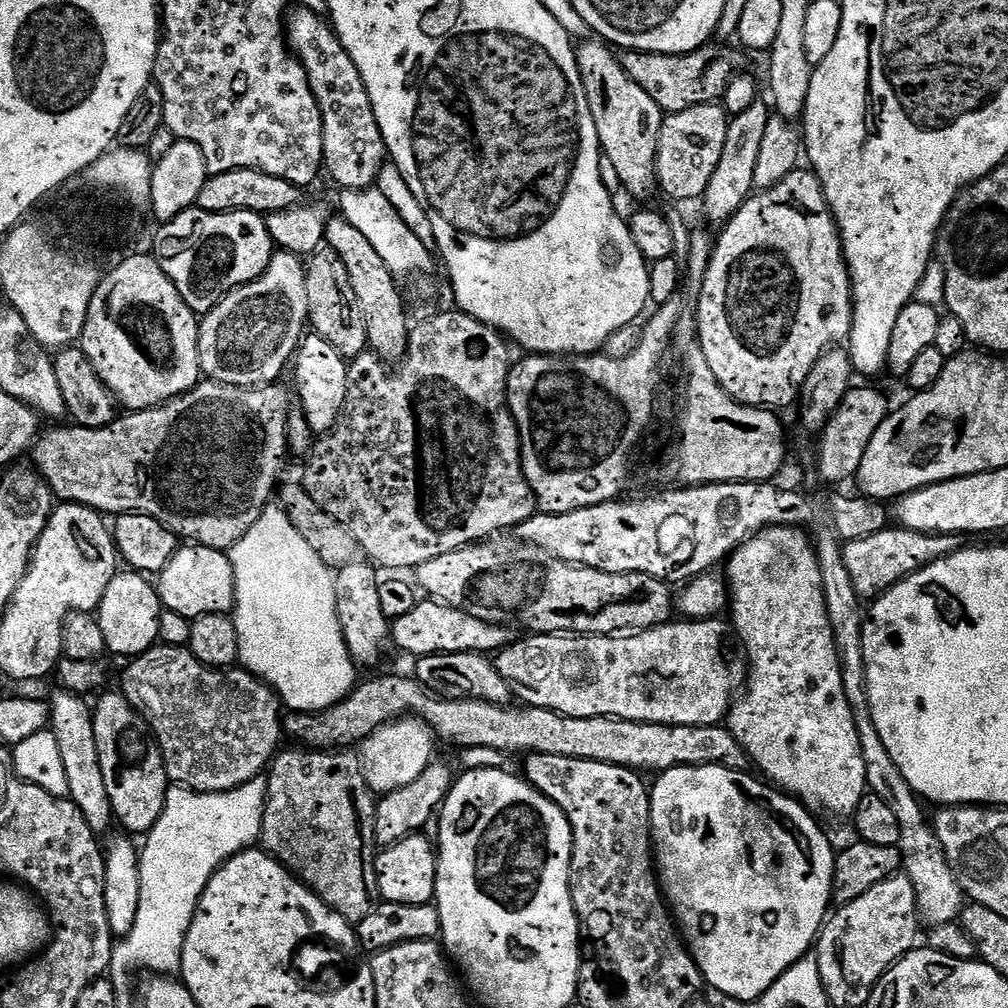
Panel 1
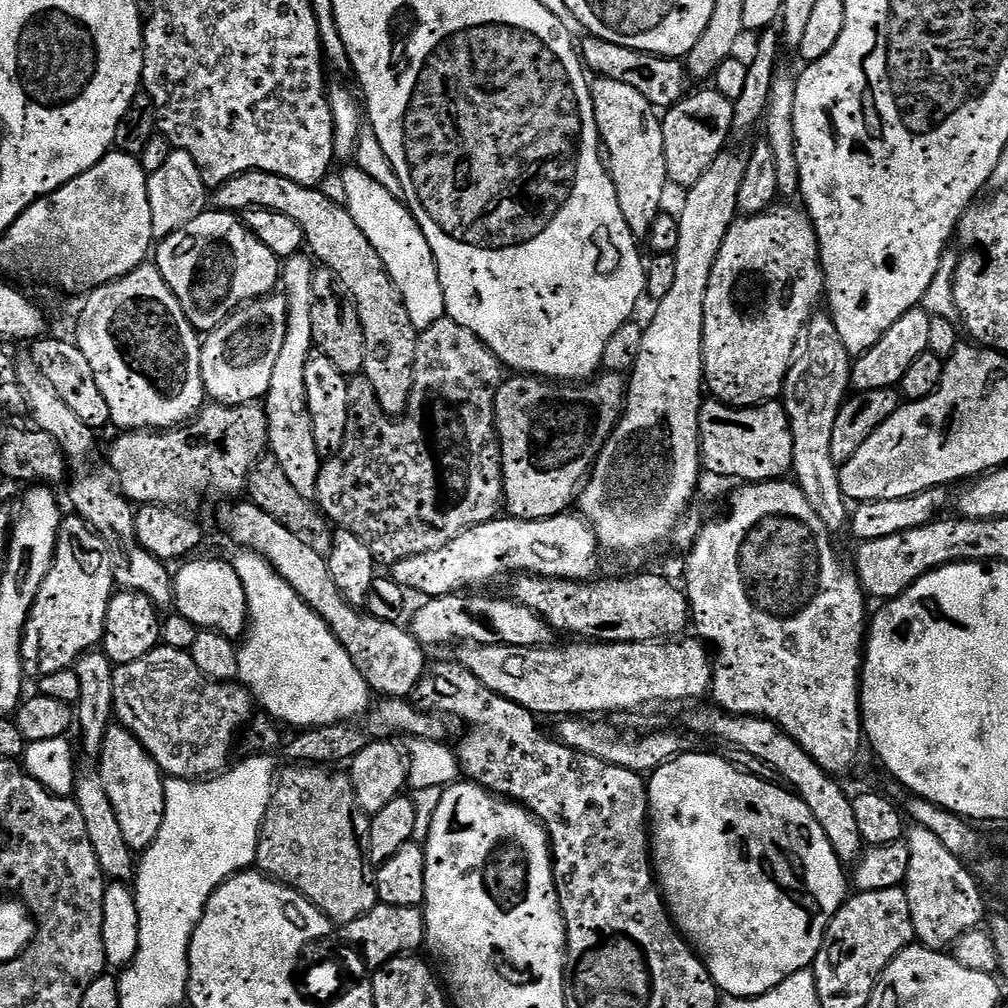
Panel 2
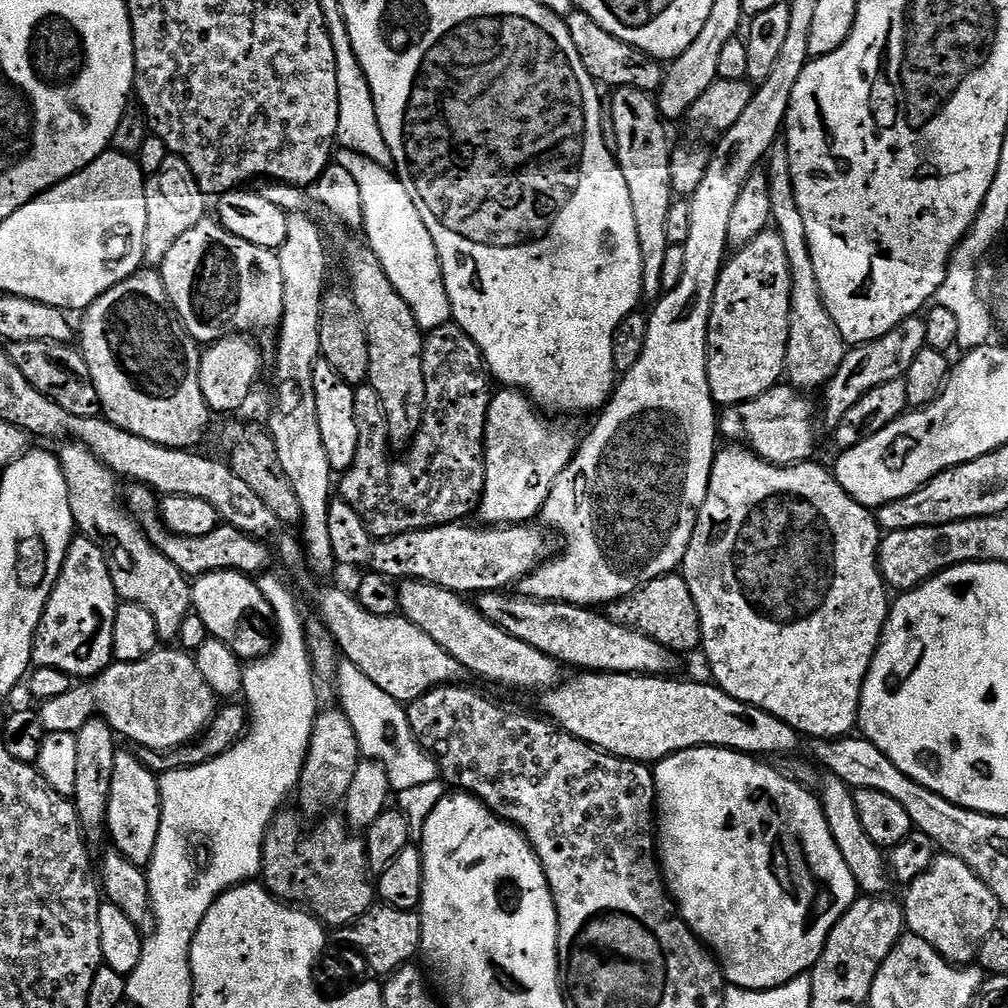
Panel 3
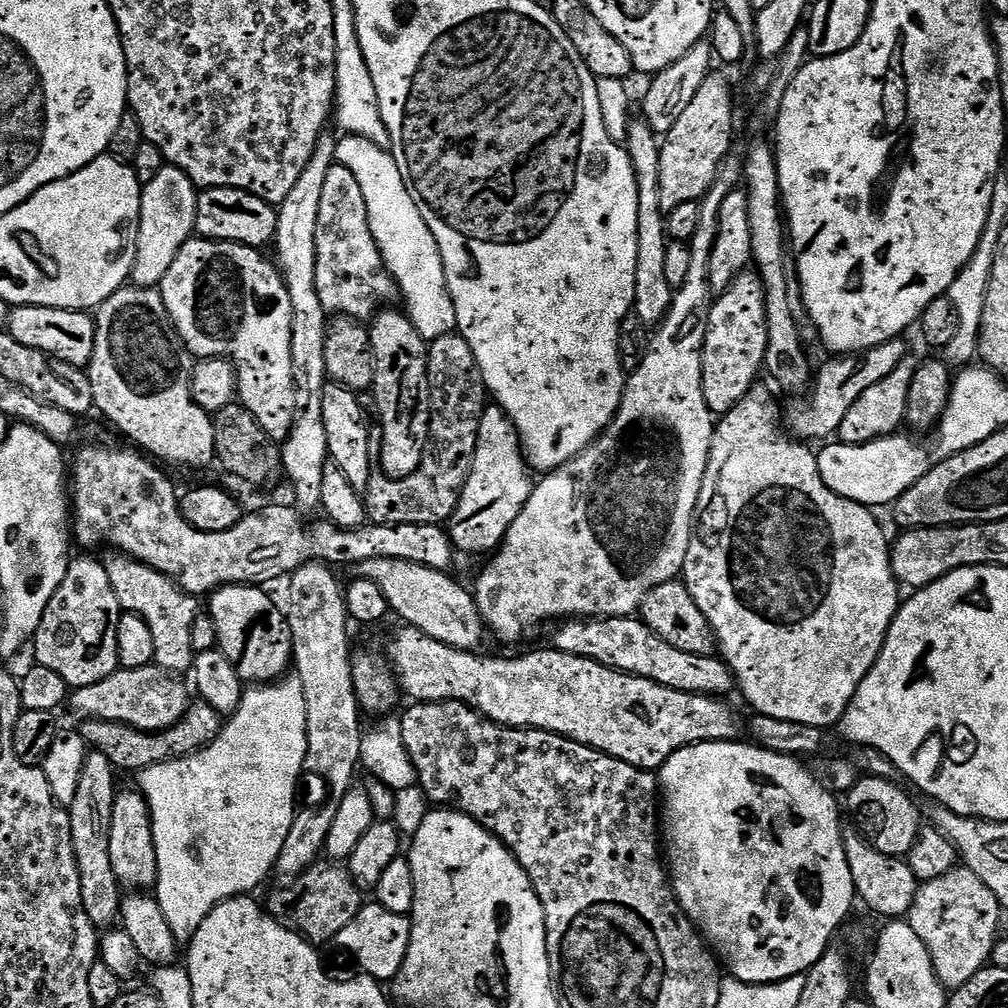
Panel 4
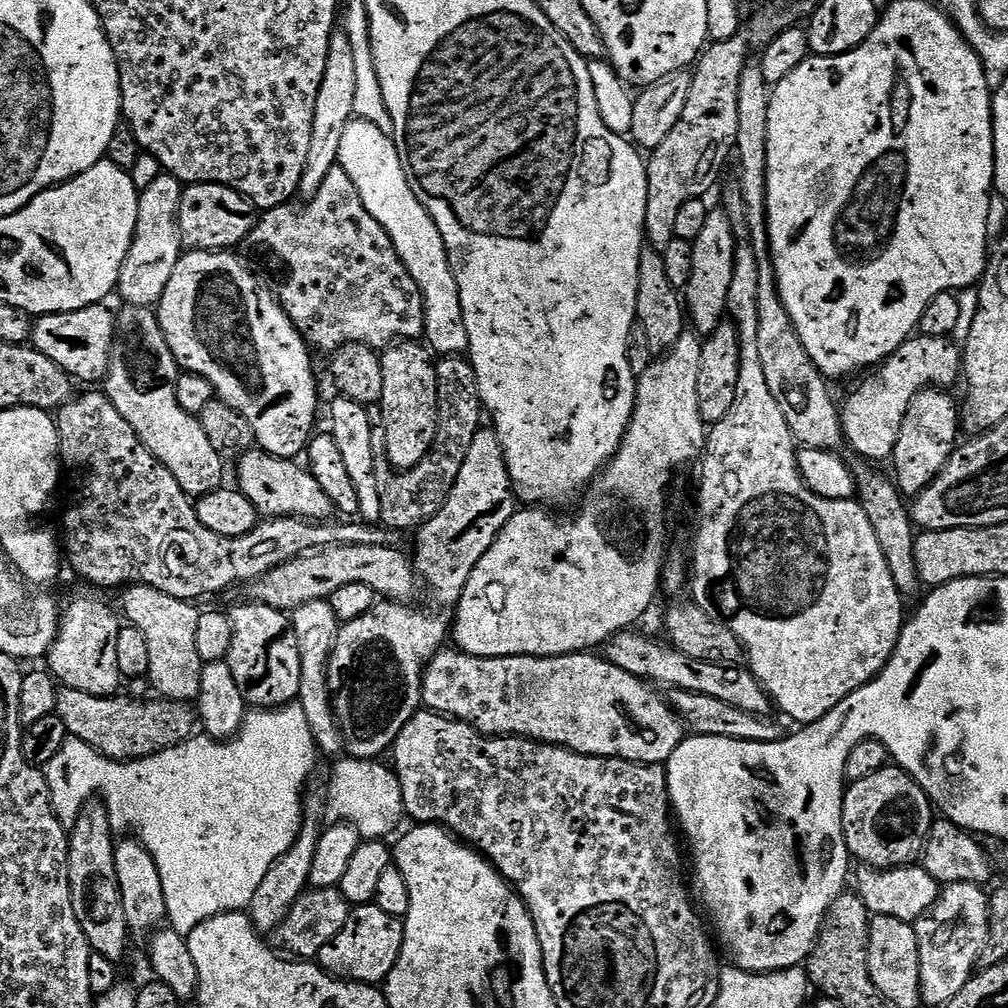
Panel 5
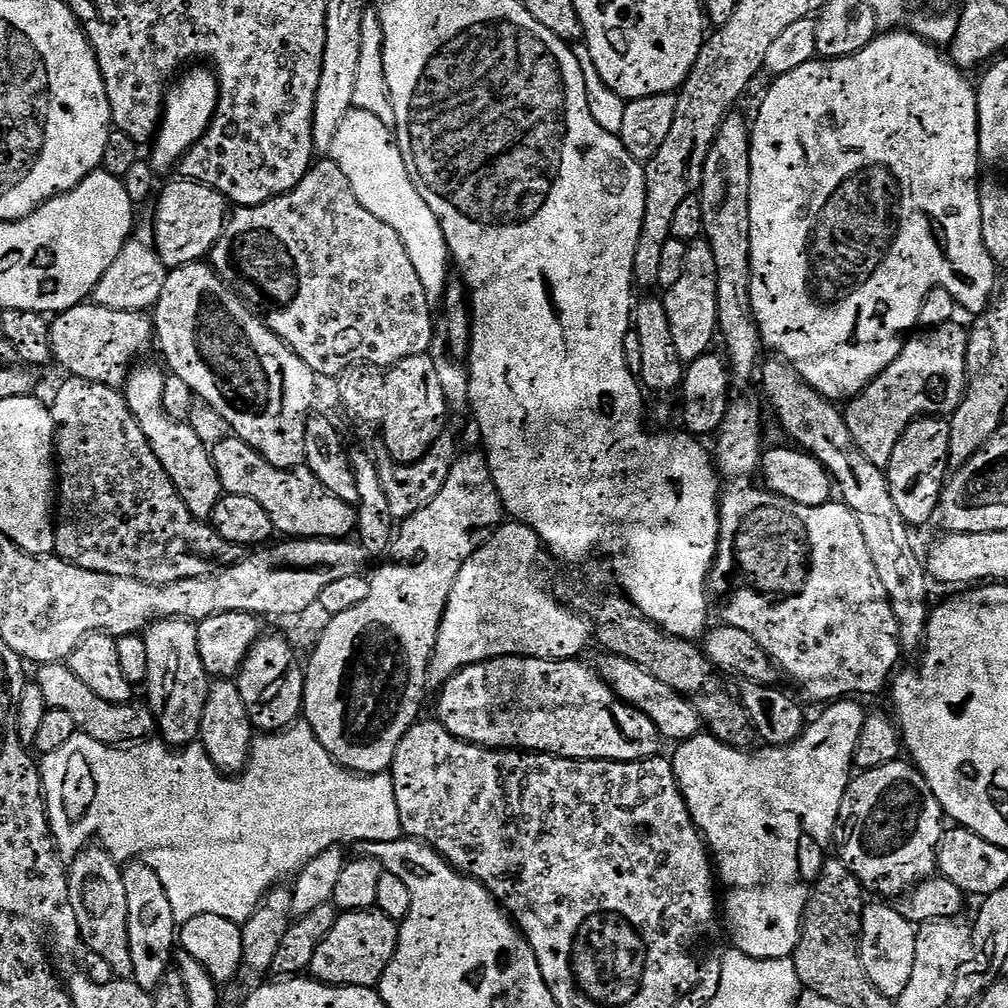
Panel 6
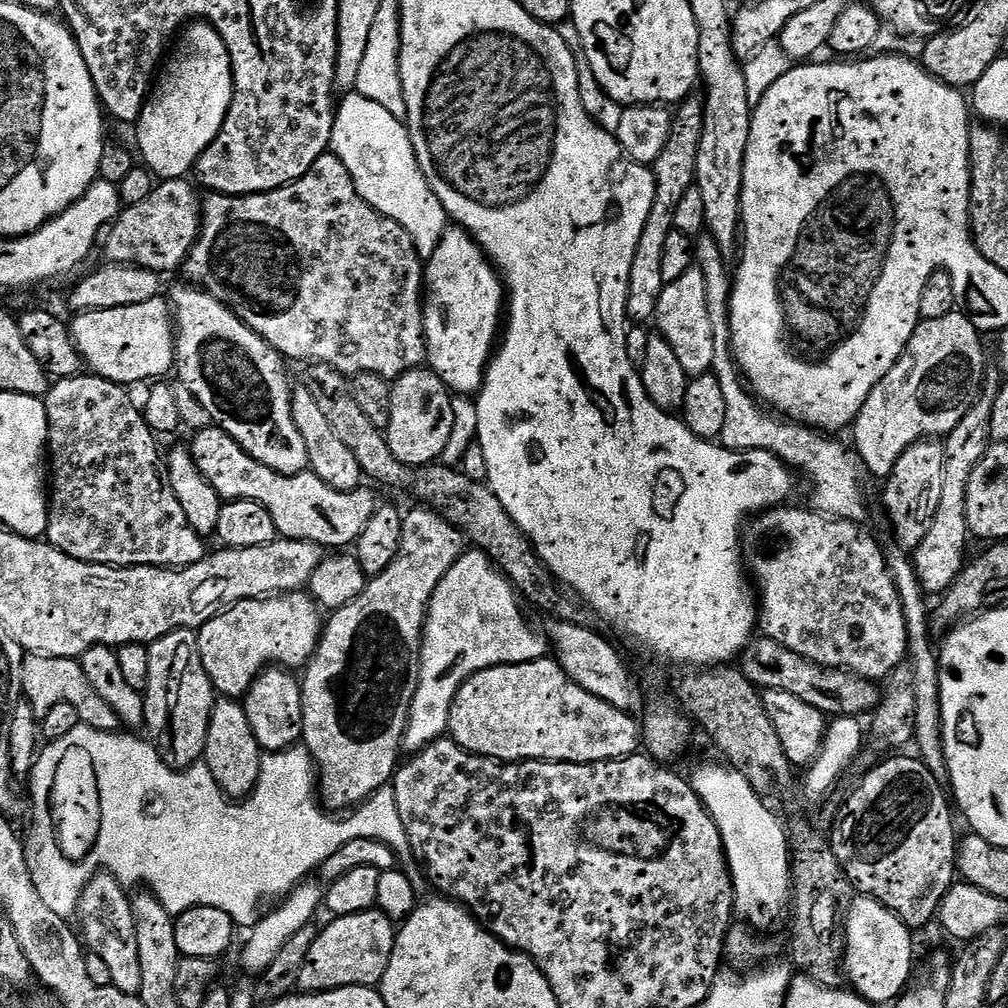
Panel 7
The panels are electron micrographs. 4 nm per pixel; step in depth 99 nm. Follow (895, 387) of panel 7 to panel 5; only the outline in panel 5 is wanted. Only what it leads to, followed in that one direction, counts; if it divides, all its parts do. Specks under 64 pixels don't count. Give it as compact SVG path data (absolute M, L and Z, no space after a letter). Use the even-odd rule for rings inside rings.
M916 334L905 340L893 356L868 374L873 376L866 377L839 409L841 430L847 447L852 447L858 455L868 460L887 461L898 442L898 430L902 430L902 418L906 418L910 402L914 402L923 388L951 389L951 384L958 380L961 372L961 349L949 337L934 338Z

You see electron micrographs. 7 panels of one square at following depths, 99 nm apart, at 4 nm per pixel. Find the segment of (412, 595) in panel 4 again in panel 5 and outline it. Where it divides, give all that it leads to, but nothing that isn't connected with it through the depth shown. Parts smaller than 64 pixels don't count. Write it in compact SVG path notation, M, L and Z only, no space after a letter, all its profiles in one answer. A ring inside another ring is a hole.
M335 544L329 548L318 548L315 552L305 552L293 560L274 566L265 576L251 581L251 599L258 604L271 608L279 608L281 612L291 613L292 609L306 602L327 600L342 586L350 586L354 582L362 582L362 586L370 586L377 597L397 602L411 601L411 596L418 588L418 577L414 564L388 544L371 544L370 546L354 546L353 544Z

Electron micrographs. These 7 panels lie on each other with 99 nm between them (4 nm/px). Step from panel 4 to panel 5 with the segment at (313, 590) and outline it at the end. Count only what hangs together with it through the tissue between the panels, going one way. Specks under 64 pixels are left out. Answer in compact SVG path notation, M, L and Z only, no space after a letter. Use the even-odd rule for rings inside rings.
M327 600L306 602L302 606L292 609L290 615L294 626L294 634L298 638L298 654L302 654L302 686L300 687L298 702L306 714L306 722L310 726L310 734L314 738L317 749L323 755L325 752L328 756L337 755L336 757L339 757L344 752L344 739L332 709L332 695L328 692L328 659L332 653L336 635L340 633L341 621L337 620L334 610L329 606ZM309 791L302 800L302 819L300 829L286 854L266 870L266 878L254 890L254 898L250 898L246 909L252 925L261 934L275 933L280 925L284 923L286 914L294 906L294 902L309 887L310 865L314 862L314 853L318 851L318 838L326 824L326 796L323 791Z

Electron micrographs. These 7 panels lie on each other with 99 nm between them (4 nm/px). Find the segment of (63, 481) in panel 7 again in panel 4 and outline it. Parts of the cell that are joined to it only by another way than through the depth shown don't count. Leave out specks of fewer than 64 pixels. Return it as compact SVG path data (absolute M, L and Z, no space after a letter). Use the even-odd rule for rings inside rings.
M88 444L77 450L76 461L73 464L71 461L70 464L70 508L74 513L75 543L77 540L84 550L92 550L88 548L96 548L99 544L109 544L110 547L116 548L112 550L117 553L128 555L162 573L188 595L204 596L215 592L217 588L225 588L228 584L268 586L271 580L284 575L287 577L309 562L329 566L348 563L358 565L370 558L392 558L402 562L414 562L427 568L451 569L454 549L445 529L435 524L378 525L368 522L358 528L340 528L331 520L320 518L317 524L307 528L304 525L305 517L295 507L268 504L261 512L252 512L249 516L247 513L240 523L230 530L199 532L191 528L180 513L180 501L175 486L155 468L157 465L147 455L128 448Z

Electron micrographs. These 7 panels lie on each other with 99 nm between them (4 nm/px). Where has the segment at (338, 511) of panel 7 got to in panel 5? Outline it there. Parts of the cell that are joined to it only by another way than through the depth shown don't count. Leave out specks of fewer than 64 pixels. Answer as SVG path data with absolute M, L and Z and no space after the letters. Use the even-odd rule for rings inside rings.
M256 446L241 452L235 464L238 490L250 498L250 502L254 502L261 517L298 516L302 520L313 522L328 522L333 519L334 509L330 498L326 498L326 492L322 486L318 486L318 478L314 478L314 474L303 463L271 456Z

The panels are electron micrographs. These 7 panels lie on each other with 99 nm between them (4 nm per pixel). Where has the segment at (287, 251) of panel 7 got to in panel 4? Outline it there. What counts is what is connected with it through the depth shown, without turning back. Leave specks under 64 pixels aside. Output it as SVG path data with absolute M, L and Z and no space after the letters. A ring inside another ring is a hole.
M333 164L330 174L326 174L326 182L322 185L322 206L318 206L318 224L316 226L316 293L325 313L339 314L344 318L371 318L381 311L382 306L388 306L392 299L397 299L398 289L396 287L396 279L388 273L388 268L384 264L382 254L376 245L374 234L370 230L370 222L368 221L368 211L366 210L366 198L362 198L362 186L358 186L358 178L354 178L350 174L350 170L346 170L346 166L341 164Z

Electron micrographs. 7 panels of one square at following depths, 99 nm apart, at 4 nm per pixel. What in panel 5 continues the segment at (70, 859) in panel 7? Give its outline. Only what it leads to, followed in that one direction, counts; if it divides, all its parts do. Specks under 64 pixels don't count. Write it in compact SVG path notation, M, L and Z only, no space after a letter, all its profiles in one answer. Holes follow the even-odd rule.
M293 702L284 705L282 708L261 708L247 713L238 730L236 737L230 740L214 740L207 734L193 735L191 740L183 740L178 746L162 750L158 754L150 754L141 760L111 760L106 758L98 750L86 746L86 742L69 738L54 754L54 758L46 766L46 775L48 777L48 789L52 799L52 811L65 826L70 826L78 818L78 814L84 808L89 800L102 795L102 803L110 813L110 826L113 833L128 834L139 839L145 850L152 855L154 862L158 866L158 874L162 874L162 894L166 894L166 910L168 911L167 923L174 929L179 936L188 937L202 922L214 918L217 914L226 914L227 912L239 912L247 909L250 898L254 898L254 890L258 890L262 878L266 878L266 870L290 850L294 838L300 829L302 819L302 797L305 795L306 787L304 783L308 780L308 775L312 772L312 767L316 764L318 749L314 738L310 734L310 726L306 722L306 714L302 710L299 702ZM341 759L332 768L332 777L326 787L326 812L333 821L354 826L364 840L384 840L405 819L402 802L402 786L398 782L395 771L387 763L369 762L367 760Z

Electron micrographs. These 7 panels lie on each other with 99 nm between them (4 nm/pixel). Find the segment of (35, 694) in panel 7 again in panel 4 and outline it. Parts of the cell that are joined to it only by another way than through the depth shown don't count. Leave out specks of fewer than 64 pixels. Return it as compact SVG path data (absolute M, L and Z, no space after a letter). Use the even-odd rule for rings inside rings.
M201 701L189 703L180 720L161 732L142 732L117 721L85 719L82 724L78 731L89 749L104 754L113 769L138 774L143 768L169 764L202 750L220 733L222 716L208 703Z

